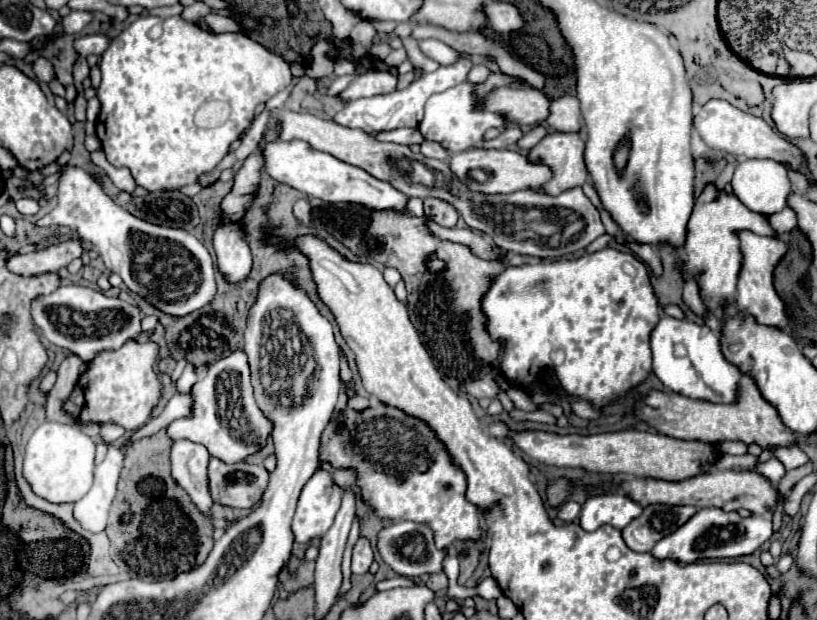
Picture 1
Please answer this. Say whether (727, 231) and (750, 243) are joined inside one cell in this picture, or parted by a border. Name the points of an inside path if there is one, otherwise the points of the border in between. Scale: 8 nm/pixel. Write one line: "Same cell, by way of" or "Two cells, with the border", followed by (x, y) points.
Two cells, with the border (735, 307), (737, 283), (742, 267), (741, 240), (738, 240), (738, 234), (742, 230), (749, 230), (753, 233), (769, 237), (778, 237), (779, 235)

